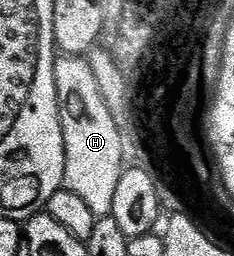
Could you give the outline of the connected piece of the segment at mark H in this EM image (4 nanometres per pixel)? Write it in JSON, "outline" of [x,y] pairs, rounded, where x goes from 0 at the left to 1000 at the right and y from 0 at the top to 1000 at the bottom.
{"outline":[[[261,219],[239,246],[239,363],[256,375],[256,461],[282,574],[269,734],[316,746],[402,824],[415,855],[479,828],[504,699],[530,680],[521,547],[453,410],[389,246],[355,219]]]}

